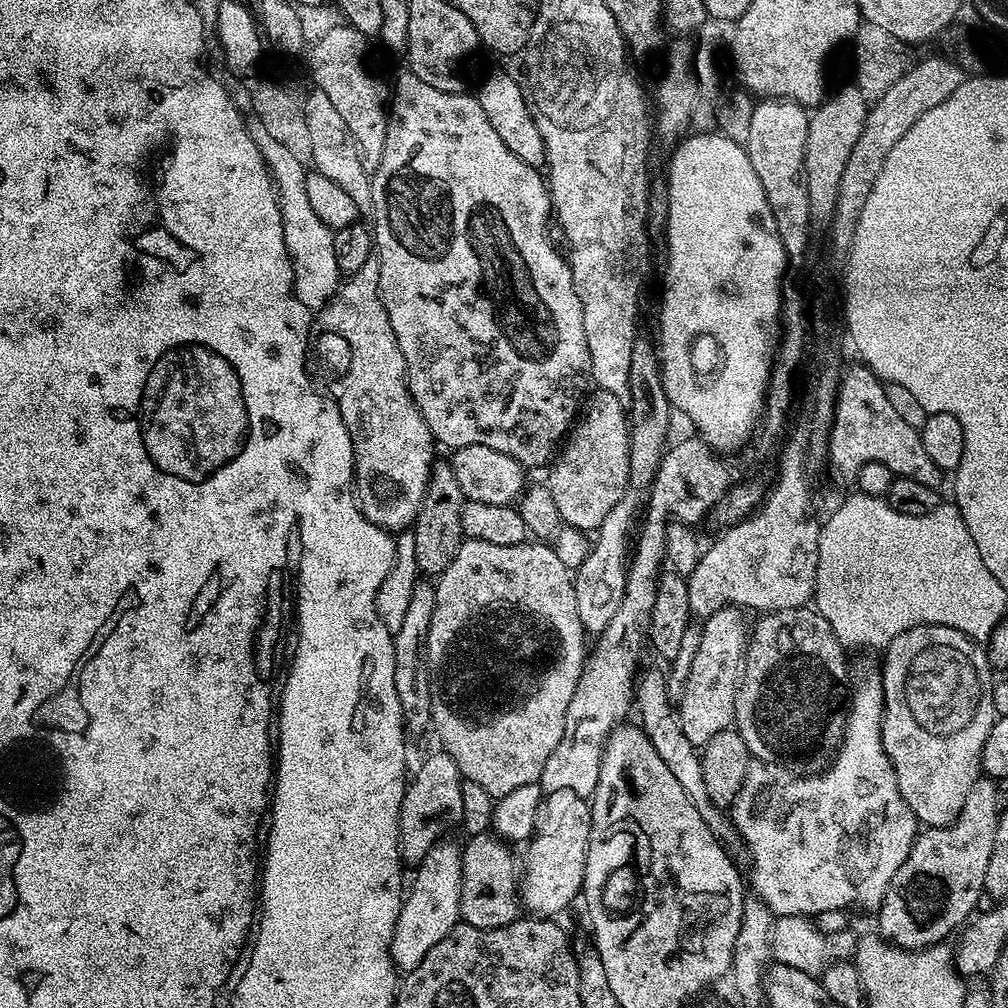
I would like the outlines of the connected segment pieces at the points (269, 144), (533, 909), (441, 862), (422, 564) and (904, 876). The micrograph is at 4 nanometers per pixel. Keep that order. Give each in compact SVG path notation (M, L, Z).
M246 120L246 123L248 134L254 140L254 146L258 146L262 158L268 163L268 172L272 176L276 190L276 200L280 203L286 250L292 263L292 290L296 293L296 299L302 302L302 306L306 306L310 310L319 310L328 303L329 298L336 293L342 283L342 274L338 270L338 258L334 258L333 229L328 228L326 222L322 222L322 218L318 218L318 214L314 214L314 210L310 207L304 181L306 168L304 168L302 160L292 160L292 156L288 156L288 152L284 152L284 148L280 148L280 144L276 144L276 140L272 140L272 136L268 136L268 132L264 132L264 128L260 128L260 124L256 124L256 120Z
M570 790L547 793L539 804L536 818L539 829L527 843L528 868L518 880L518 895L523 909L540 918L558 916L583 889L592 810L589 801Z
M439 841L420 861L416 880L400 908L391 939L391 958L404 974L413 972L418 963L459 923L461 900L461 849L459 845Z
M437 459L432 466L432 476L428 479L428 489L411 529L414 534L414 558L417 569L425 577L436 578L454 562L454 554L458 554L466 537L462 530L462 506L466 503L462 490L458 486L458 478L454 478L454 470L447 459Z
M981 774L974 786L970 786L970 794L966 794L966 802L952 824L941 828L925 827L917 835L906 862L902 862L898 874L894 874L878 909L878 932L884 940L904 949L928 948L947 941L947 936L952 931L955 933L977 911L976 903L985 895L983 879L986 877L986 866L989 865L995 830L1002 811L1000 792L996 789L996 784L993 777Z

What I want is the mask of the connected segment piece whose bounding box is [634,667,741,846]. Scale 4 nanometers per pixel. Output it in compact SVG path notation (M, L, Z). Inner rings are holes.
M641 667L639 669L634 685L634 708L637 713L640 711L639 727L643 728L645 734L650 738L650 746L654 746L654 750L658 750L658 758L662 758L662 762L666 762L670 774L674 774L678 786L682 786L682 790L686 790L686 798L690 798L690 802L694 802L694 810L698 810L698 814L702 814L702 822L706 822L710 834L714 834L714 838L718 838L725 846L739 845L741 839L732 824L731 815L725 809L714 806L710 802L710 796L706 794L706 782L702 779L700 752L697 745L692 744L690 738L686 738L686 734L682 734L680 717L674 709L673 699L668 696L665 677L664 668Z

